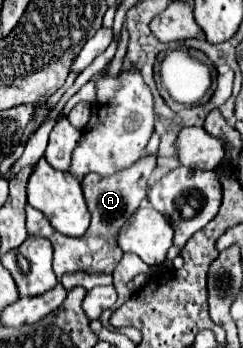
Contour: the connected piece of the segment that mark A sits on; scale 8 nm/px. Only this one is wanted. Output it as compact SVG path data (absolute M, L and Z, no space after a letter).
M143 156L133 166L121 172L115 172L113 176L97 176L97 174L85 176L81 186L83 186L87 208L91 212L91 224L89 224L89 230L79 238L65 236L51 228L43 212L39 212L27 203L25 211L28 235L51 240L54 248L53 270L57 278L63 276L65 272L77 272L77 270L103 272L103 274L113 272L113 268L123 256L121 248L117 248L117 232L121 224L125 224L131 212L137 210L141 200L147 196L147 180L153 170L155 170L155 156Z

